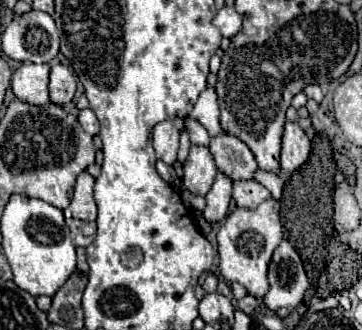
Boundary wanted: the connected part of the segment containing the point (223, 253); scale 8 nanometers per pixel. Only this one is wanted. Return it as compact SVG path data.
M268 198L256 210L236 208L228 218L222 222L218 230L218 256L220 256L220 274L228 282L238 282L246 288L246 292L254 298L262 298L268 292L268 262L272 258L274 248L282 242L282 222L280 222L280 208L278 204Z

